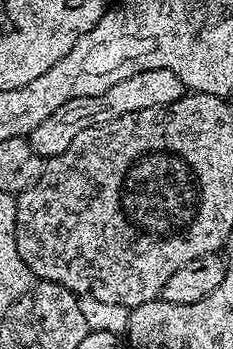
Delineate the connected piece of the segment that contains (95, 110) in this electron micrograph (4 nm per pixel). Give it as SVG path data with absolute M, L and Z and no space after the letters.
M156 69L155 71L139 71L139 75L131 75L131 79L123 79L115 83L115 87L107 87L99 95L71 99L71 103L63 103L59 111L51 111L35 131L28 135L28 141L35 151L46 159L67 151L67 146L79 131L87 131L87 127L95 127L99 123L111 123L111 119L119 119L122 115L131 115L135 111L147 111L147 107L167 107L167 103L175 103L186 96L187 88L175 71Z

